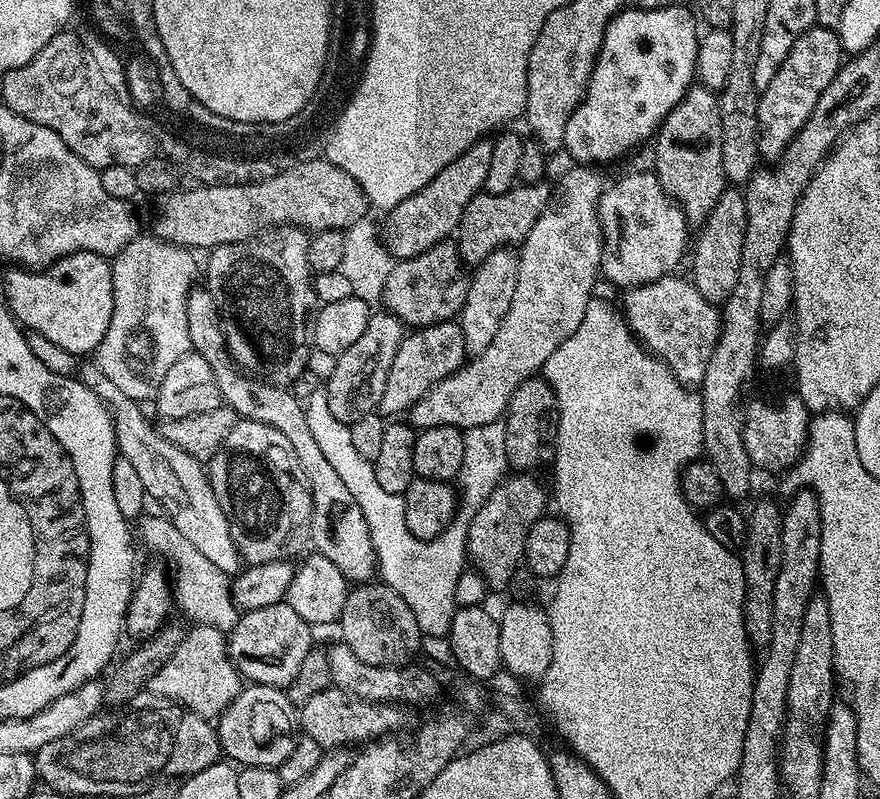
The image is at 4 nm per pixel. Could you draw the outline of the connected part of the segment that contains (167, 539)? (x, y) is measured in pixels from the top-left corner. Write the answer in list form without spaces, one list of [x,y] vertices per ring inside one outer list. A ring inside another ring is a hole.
[[[144,514],[138,520],[140,525],[140,532],[138,528],[138,540],[145,544],[148,548],[153,548],[156,552],[165,552],[166,555],[172,559],[171,575],[174,579],[171,581],[170,587],[174,593],[174,604],[177,609],[181,608],[186,615],[192,619],[193,625],[199,626],[201,624],[215,624],[216,629],[222,633],[229,633],[232,627],[240,621],[242,615],[239,608],[237,608],[234,598],[232,597],[232,582],[229,577],[224,575],[222,570],[218,570],[218,566],[214,566],[214,562],[210,562],[198,550],[194,550],[194,546],[190,546],[190,542],[186,542],[186,538],[182,538],[182,534],[178,534],[178,530],[173,526],[172,521],[163,514],[157,516],[149,516]]]

